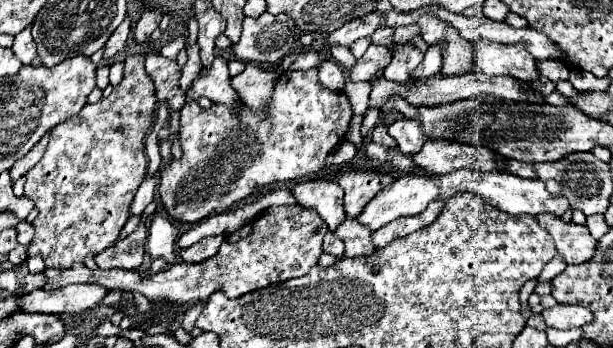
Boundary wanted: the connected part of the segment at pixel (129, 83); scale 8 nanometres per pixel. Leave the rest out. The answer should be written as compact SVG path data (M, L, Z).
M139 54L127 56L123 62L123 80L113 88L109 98L85 104L75 118L69 118L51 130L49 146L39 164L27 172L25 182L23 196L33 200L39 210L39 216L33 220L35 236L31 244L25 246L27 258L41 256L46 267L67 269L77 262L83 264L87 256L97 256L117 242L121 228L129 220L129 206L147 172L143 138L153 126L153 112L157 108L153 80L147 76L143 62L145 58Z

